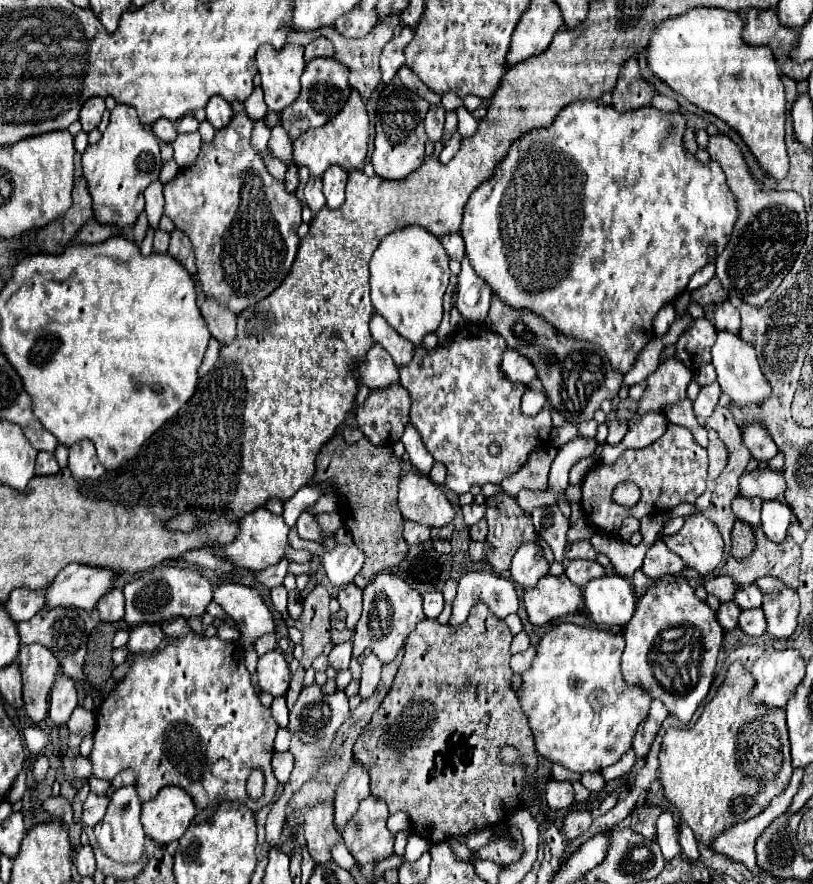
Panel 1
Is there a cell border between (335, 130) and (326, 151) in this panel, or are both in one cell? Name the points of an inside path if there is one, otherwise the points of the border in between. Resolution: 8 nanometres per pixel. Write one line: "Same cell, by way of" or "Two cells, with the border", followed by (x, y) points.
Same cell, by way of (333, 141)

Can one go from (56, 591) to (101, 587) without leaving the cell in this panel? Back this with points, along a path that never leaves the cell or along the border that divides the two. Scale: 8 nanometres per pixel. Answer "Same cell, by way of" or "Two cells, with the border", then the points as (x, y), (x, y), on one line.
Same cell, by way of (91, 593)

